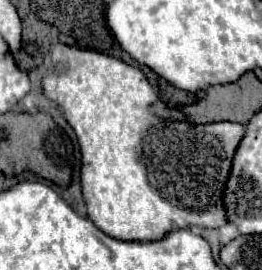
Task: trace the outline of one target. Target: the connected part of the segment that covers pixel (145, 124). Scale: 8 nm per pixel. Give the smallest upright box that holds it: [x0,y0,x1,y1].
[43,44,245,242]

